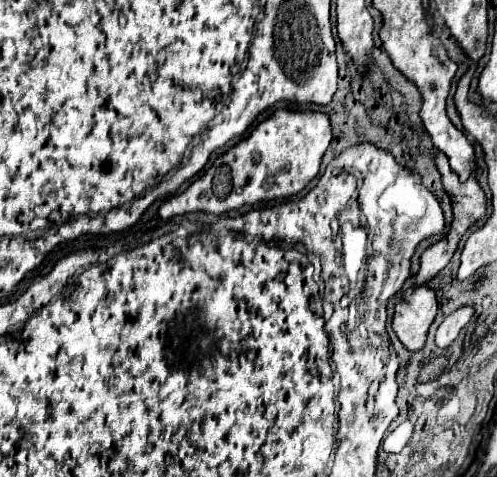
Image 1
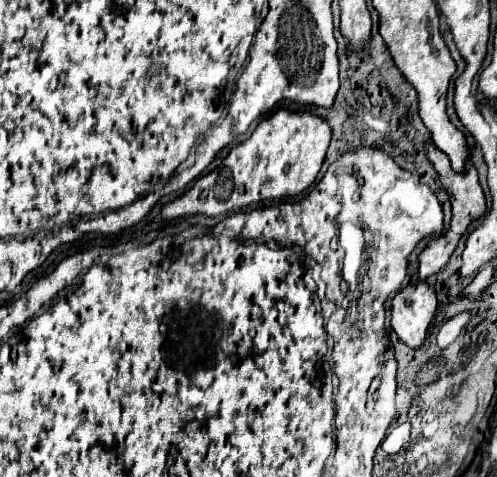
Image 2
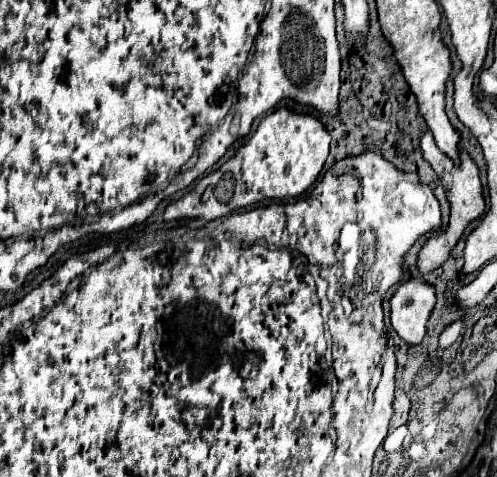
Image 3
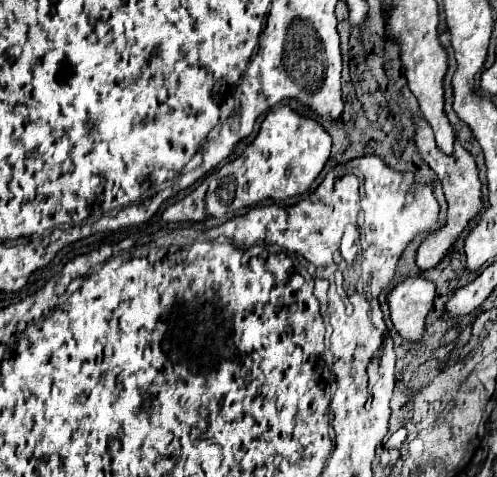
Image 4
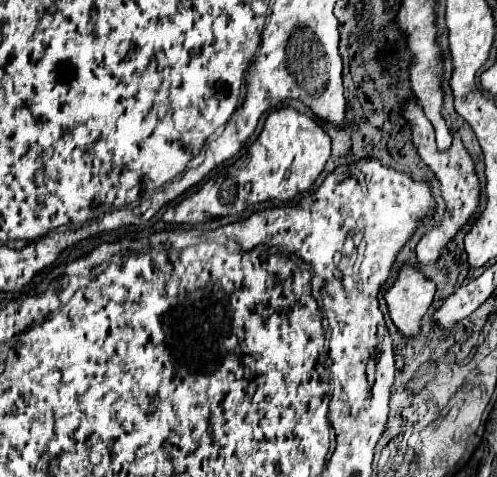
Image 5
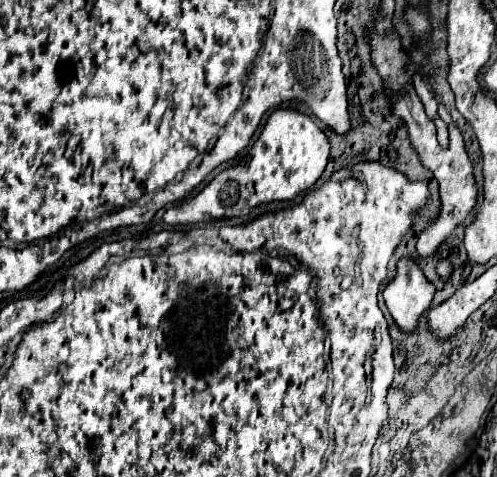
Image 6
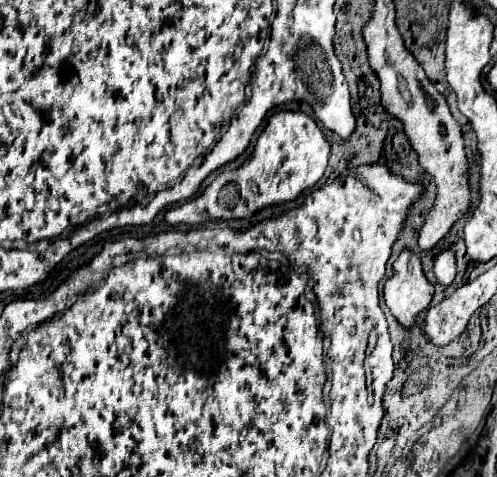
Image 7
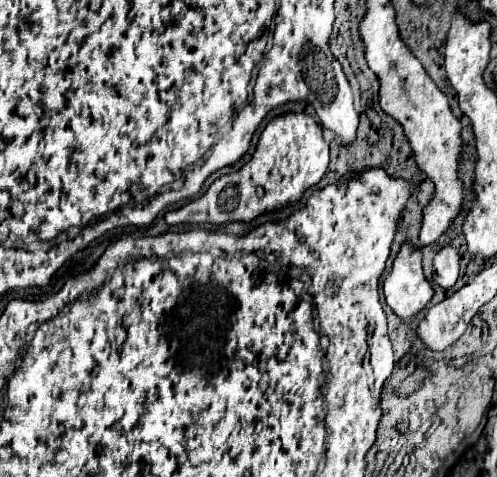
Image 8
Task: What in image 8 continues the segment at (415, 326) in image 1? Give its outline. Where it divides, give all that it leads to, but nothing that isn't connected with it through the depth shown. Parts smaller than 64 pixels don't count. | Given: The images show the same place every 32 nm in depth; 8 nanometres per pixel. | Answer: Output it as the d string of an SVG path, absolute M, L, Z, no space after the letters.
M404 242L382 288L388 306L402 320L410 320L422 310L434 294L422 272L422 250Z

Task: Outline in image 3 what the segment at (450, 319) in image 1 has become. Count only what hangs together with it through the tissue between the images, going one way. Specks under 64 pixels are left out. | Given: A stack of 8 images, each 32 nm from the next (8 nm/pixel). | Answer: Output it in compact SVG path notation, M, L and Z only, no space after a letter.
M462 320L452 322L452 324L442 332L442 336L440 336L440 346L442 346L442 348L448 348L450 344L454 344L454 342L456 342L456 338L460 336L462 326L464 326L464 322L462 322Z

